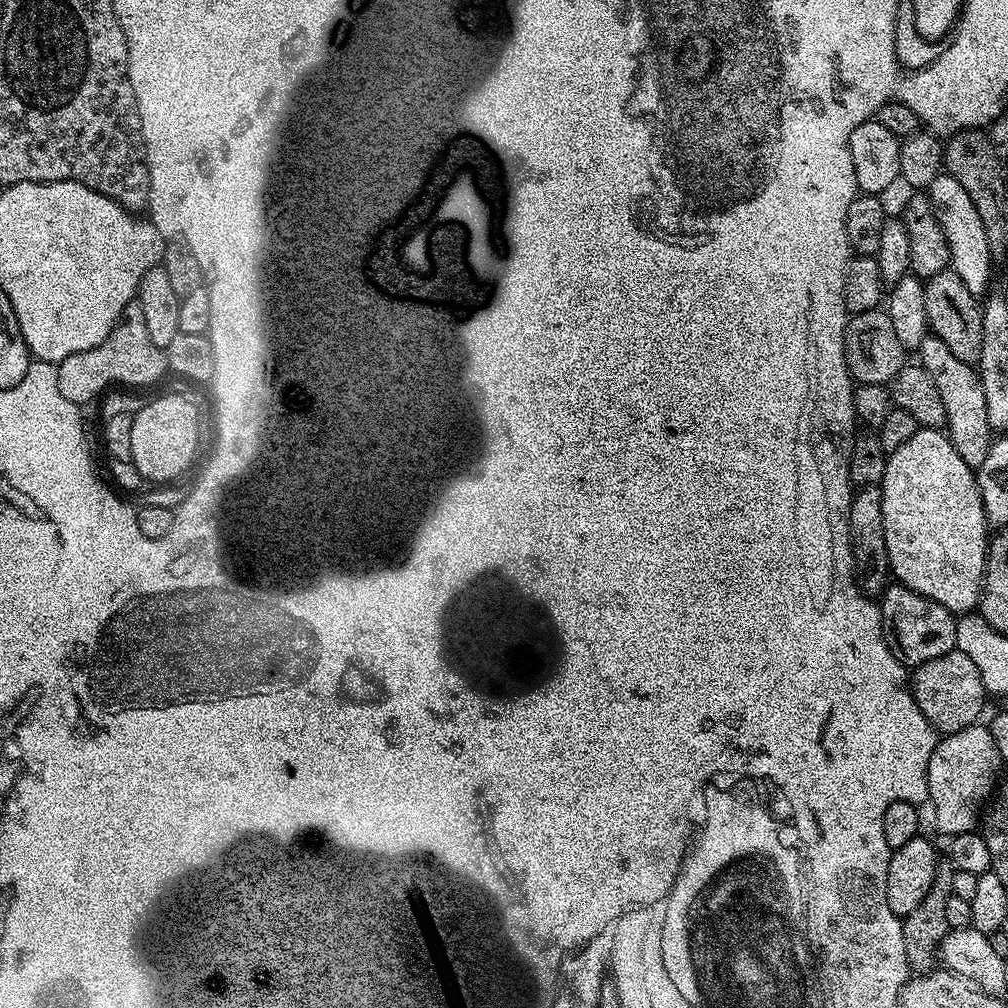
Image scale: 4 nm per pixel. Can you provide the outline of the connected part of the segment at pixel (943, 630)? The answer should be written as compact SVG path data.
M899 582L889 583L878 600L884 641L906 666L917 666L942 658L948 651L956 650L957 617L946 606L910 590Z

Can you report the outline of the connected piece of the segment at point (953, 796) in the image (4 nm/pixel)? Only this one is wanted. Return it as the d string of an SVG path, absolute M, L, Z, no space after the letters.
M977 722L937 739L928 767L928 800L938 831L951 838L977 827L982 809L998 783L1000 767L1002 761L998 746L994 746L994 734L983 723Z

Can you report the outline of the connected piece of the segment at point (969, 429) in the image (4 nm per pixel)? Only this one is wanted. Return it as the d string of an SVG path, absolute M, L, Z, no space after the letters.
M934 335L925 336L918 349L918 363L930 374L934 386L938 386L938 395L942 398L942 406L946 406L946 435L958 450L962 462L973 470L980 468L990 454L990 446L994 433L990 422L986 422L986 397L982 394L980 374L975 367L950 351L950 346L942 342L942 338Z

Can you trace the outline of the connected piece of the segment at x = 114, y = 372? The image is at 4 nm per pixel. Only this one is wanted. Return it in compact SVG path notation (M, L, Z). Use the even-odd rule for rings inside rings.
M138 303L126 305L120 320L110 330L110 334L100 345L81 353L70 354L58 364L58 390L65 398L70 398L77 406L84 406L103 388L111 389L111 384L152 384L155 380L165 379L165 349L154 346L150 334L146 331L146 321L142 315L142 306Z

